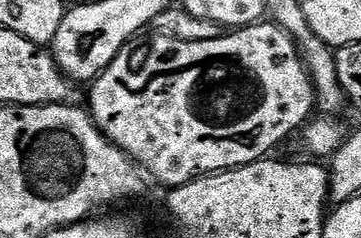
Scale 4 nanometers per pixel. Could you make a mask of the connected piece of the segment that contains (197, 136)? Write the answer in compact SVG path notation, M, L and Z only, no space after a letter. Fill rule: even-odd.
M271 21L254 23L250 27L242 27L226 33L221 39L214 41L182 41L172 35L163 33L153 34L149 43L133 41L120 50L118 57L114 57L105 71L96 76L91 84L92 96L89 97L87 106L90 108L92 120L96 122L102 134L114 145L118 145L134 162L140 164L153 180L165 183L165 188L180 187L191 179L200 175L213 175L215 171L229 171L235 167L245 167L257 163L260 159L271 156L272 150L283 141L287 135L292 135L301 130L309 119L313 118L314 108L317 106L316 89L312 86L312 72L305 63L303 54L296 42L280 27Z

